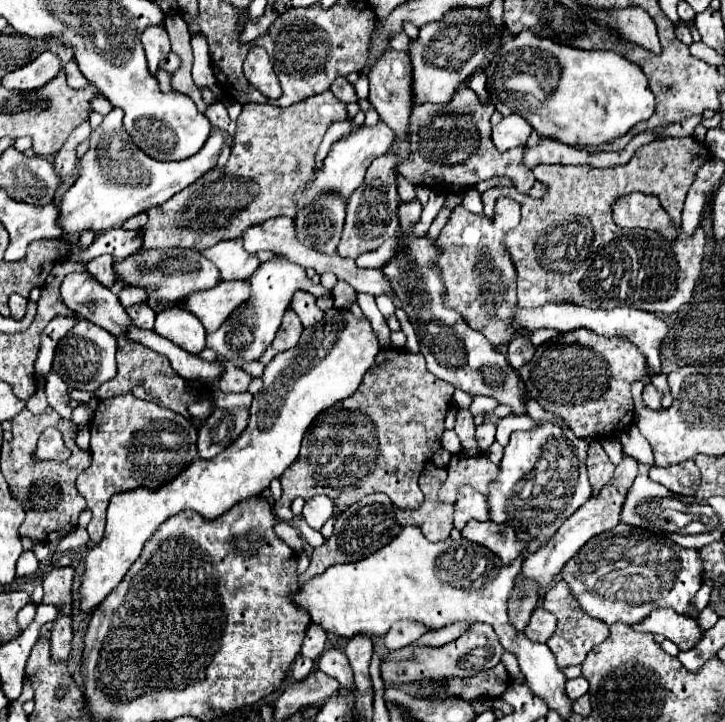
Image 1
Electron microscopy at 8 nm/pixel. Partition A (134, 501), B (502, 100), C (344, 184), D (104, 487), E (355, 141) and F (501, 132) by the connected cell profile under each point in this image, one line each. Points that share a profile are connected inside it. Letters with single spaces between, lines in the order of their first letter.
A
B
C E
D
F

